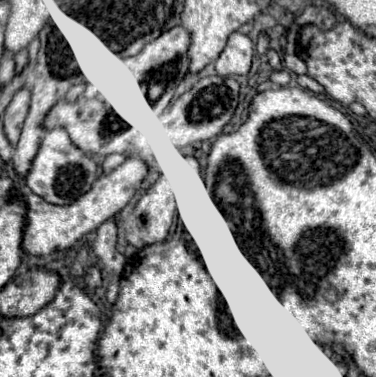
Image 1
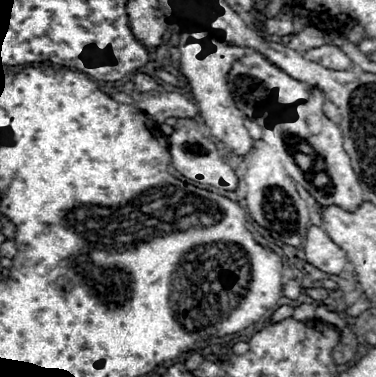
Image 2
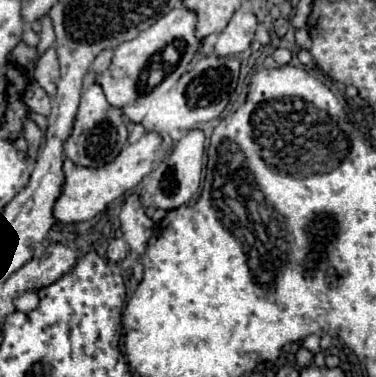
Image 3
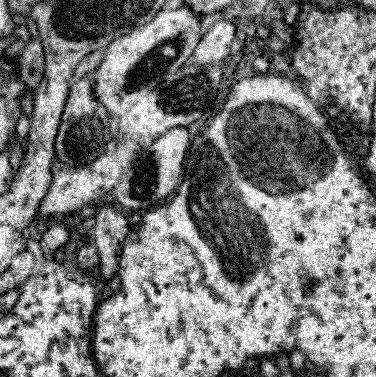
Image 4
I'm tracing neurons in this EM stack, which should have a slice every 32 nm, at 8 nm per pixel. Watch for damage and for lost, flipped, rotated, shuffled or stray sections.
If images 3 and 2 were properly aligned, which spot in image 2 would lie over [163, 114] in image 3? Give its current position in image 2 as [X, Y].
[264, 159]

